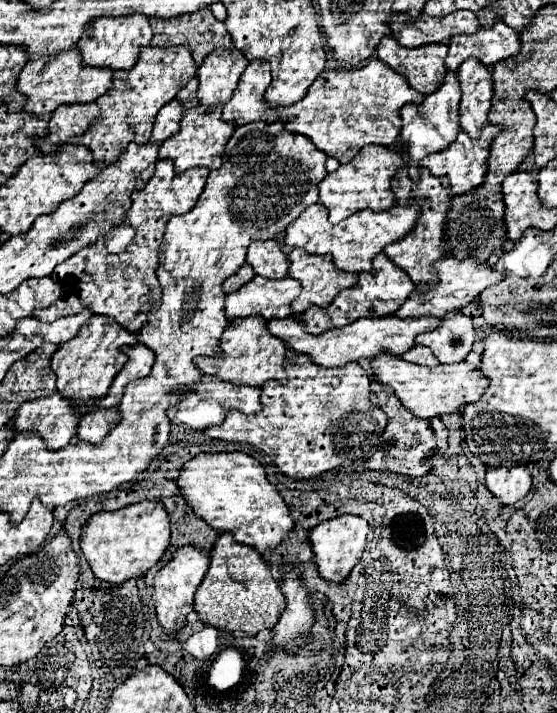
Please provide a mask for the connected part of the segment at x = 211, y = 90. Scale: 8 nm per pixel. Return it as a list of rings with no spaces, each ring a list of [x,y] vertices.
[[[213,51],[197,71],[197,99],[201,107],[213,109],[225,105],[239,83],[239,77],[249,61],[239,51]]]

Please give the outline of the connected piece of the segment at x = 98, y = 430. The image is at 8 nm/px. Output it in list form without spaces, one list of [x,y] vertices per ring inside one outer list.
[[[95,409],[81,417],[77,427],[77,437],[87,443],[101,443],[101,439],[119,421],[117,409]]]

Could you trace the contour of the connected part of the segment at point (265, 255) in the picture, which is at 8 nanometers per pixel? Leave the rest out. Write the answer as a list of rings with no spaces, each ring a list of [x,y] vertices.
[[[253,241],[247,251],[247,263],[255,269],[257,275],[265,279],[281,279],[287,275],[289,259],[279,249],[279,243],[269,241]]]

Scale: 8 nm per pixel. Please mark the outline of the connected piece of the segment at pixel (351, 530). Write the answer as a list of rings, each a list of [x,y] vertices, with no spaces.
[[[337,515],[333,519],[327,519],[313,527],[309,531],[311,547],[315,553],[315,563],[321,573],[321,577],[333,581],[333,583],[343,583],[349,575],[349,571],[357,565],[357,561],[363,555],[365,549],[365,537],[369,533],[369,525],[363,517],[357,515]]]

